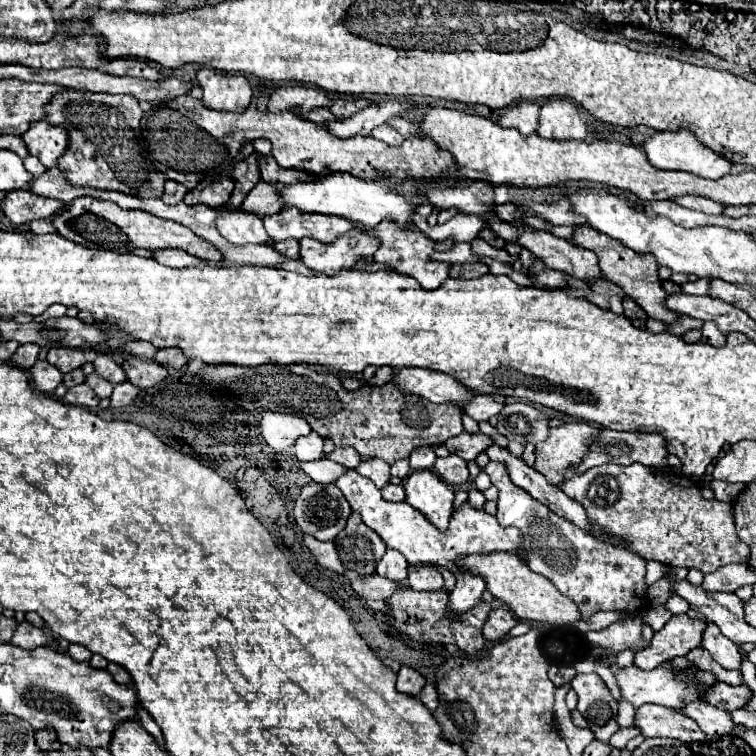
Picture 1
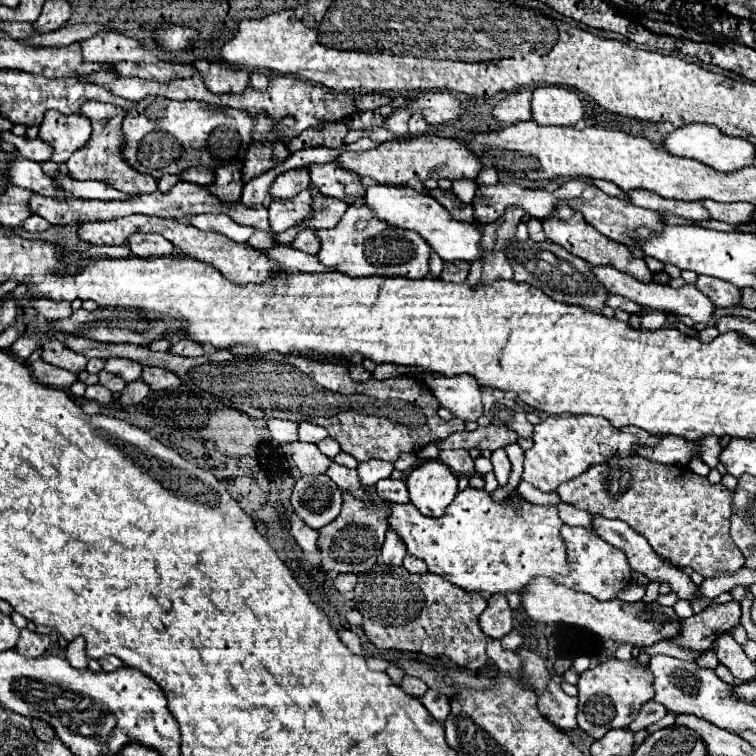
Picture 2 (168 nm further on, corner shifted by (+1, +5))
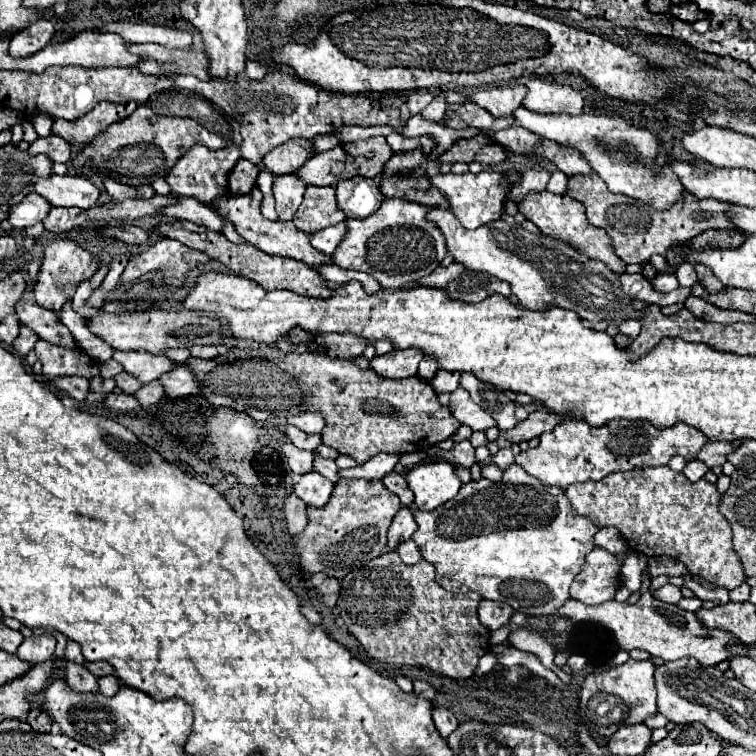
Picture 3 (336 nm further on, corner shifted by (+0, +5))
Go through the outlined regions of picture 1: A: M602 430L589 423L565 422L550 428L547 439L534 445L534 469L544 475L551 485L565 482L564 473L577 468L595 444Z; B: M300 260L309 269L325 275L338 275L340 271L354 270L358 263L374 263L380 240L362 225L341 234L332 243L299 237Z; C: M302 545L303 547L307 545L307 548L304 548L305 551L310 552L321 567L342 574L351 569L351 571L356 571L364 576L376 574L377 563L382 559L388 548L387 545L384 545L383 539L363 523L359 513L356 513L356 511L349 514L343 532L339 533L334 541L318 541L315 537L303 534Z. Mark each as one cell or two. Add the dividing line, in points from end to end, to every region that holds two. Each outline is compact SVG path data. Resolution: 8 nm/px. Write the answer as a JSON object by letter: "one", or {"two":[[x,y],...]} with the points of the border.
{"A":"one","B":"one","C":{"two":[[334,541],[338,558],[346,569]]}}

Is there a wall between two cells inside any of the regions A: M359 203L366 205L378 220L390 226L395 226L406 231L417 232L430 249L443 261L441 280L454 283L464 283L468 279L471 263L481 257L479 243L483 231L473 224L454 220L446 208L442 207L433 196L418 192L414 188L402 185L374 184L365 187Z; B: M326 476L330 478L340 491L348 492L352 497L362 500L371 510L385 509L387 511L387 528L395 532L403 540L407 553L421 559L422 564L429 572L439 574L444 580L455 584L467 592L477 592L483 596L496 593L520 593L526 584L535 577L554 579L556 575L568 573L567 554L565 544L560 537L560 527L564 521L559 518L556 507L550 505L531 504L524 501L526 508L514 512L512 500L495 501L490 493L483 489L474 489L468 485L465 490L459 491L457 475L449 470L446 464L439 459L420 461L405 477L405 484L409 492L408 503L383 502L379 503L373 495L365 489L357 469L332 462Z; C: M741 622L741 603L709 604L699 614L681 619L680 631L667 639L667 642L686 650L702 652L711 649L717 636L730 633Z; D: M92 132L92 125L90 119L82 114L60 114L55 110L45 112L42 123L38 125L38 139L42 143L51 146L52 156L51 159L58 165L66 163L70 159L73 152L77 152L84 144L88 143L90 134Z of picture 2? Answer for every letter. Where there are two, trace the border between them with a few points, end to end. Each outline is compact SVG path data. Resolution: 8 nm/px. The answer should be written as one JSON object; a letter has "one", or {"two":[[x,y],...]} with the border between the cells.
{"A":{"two":[[443,261],[464,259],[470,263]]},"B":{"two":[[459,491],[445,508],[445,512],[439,516],[425,515],[408,501]]},"C":"one","D":"one"}

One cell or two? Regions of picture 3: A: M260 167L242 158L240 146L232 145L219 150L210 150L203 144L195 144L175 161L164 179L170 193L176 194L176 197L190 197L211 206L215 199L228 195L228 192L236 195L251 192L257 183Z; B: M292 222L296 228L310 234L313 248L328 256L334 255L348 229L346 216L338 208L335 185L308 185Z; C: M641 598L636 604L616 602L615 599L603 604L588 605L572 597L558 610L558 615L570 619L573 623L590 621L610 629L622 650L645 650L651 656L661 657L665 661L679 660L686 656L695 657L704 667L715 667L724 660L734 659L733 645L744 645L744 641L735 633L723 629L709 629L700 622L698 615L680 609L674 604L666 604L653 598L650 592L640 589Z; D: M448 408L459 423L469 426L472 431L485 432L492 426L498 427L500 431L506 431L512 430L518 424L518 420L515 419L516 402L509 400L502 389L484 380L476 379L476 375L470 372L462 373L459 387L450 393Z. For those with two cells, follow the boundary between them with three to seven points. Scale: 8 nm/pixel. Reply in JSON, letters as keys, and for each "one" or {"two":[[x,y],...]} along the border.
{"A":{"two":[[241,158],[234,164],[228,174],[228,191]]},"B":{"two":[[345,221],[339,221],[327,227],[322,227],[310,234]]},"C":"one","D":{"two":[[459,387],[462,387],[496,421],[498,426]]}}

